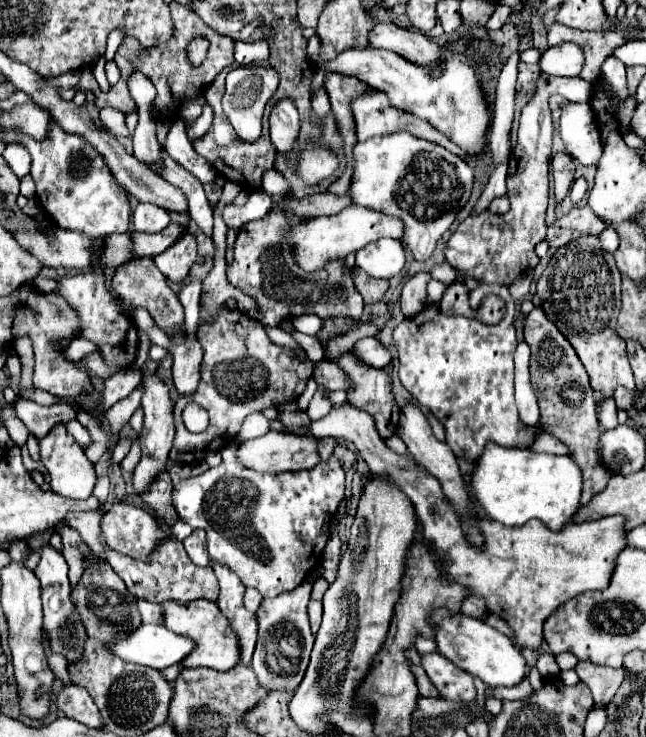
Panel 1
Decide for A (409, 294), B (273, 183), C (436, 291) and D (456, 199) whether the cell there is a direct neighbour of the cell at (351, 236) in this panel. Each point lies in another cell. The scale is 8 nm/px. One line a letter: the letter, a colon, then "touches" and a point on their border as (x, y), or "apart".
A: apart
B: apart
C: apart
D: touches (384, 213)

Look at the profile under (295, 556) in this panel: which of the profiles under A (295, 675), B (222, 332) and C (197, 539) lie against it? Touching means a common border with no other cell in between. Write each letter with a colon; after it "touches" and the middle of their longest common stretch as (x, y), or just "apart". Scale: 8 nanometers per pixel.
A: touches (286, 592)
B: touches (226, 446)
C: touches (205, 540)

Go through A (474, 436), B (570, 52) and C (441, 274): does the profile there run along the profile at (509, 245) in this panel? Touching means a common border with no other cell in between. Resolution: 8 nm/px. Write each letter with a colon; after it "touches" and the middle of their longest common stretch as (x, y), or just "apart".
A: touches (494, 283)
B: touches (559, 75)
C: touches (453, 268)

